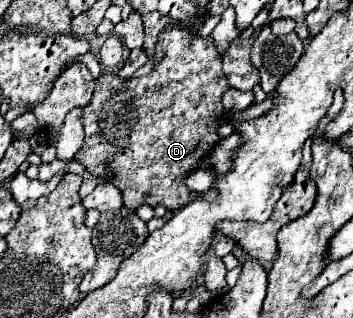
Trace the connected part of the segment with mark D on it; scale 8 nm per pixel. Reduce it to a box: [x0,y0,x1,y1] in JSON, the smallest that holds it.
[75,25,229,211]

